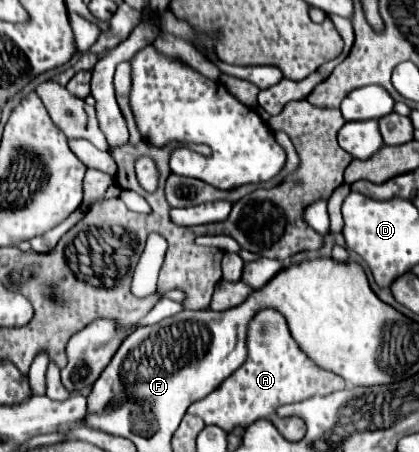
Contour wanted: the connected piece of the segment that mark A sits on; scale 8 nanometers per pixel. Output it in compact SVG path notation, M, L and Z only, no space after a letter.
M261 310L249 324L247 338L249 356L245 364L235 370L219 388L215 388L209 396L193 402L189 406L189 414L203 418L205 424L217 424L225 432L265 418L275 422L275 410L283 404L293 404L307 400L311 396L325 396L335 390L345 388L345 380L333 372L321 370L291 338L285 318L275 310Z

